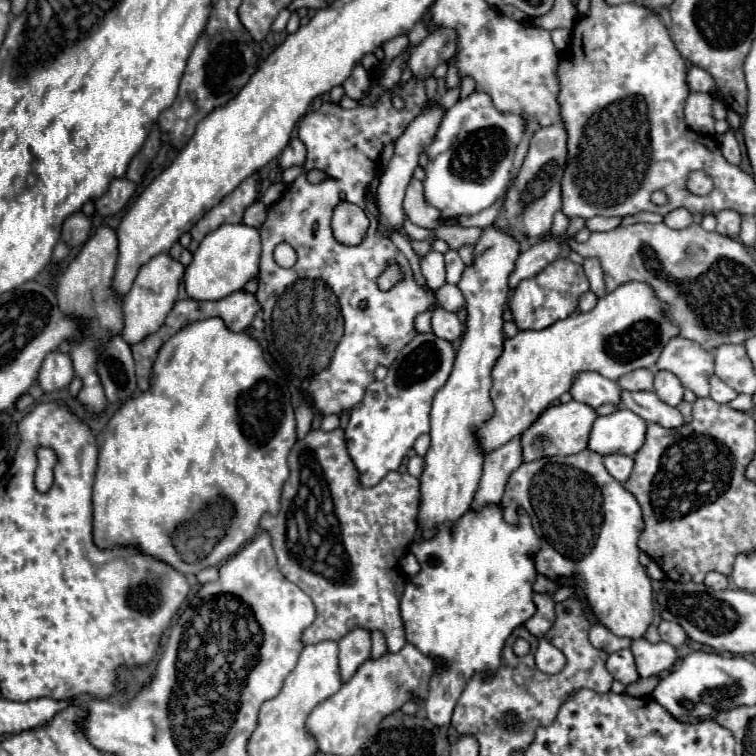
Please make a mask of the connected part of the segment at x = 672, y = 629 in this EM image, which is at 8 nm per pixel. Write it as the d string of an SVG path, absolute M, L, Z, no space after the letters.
M661 621L659 625L659 635L663 641L671 643L673 647L679 647L681 643L685 643L687 635L683 631L683 627L679 623L673 623L673 621Z

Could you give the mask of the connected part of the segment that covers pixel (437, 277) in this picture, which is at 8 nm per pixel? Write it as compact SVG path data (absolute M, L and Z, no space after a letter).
M429 251L425 257L419 257L419 265L431 289L439 289L441 285L445 285L445 261L441 253Z

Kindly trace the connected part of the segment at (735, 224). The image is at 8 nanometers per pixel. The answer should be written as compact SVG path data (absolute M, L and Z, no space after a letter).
M717 211L717 233L725 237L737 237L741 229L741 215L737 211Z

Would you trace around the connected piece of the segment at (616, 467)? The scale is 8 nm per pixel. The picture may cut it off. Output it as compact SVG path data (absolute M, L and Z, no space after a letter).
M605 455L607 471L621 483L625 483L633 471L633 459L627 455Z

